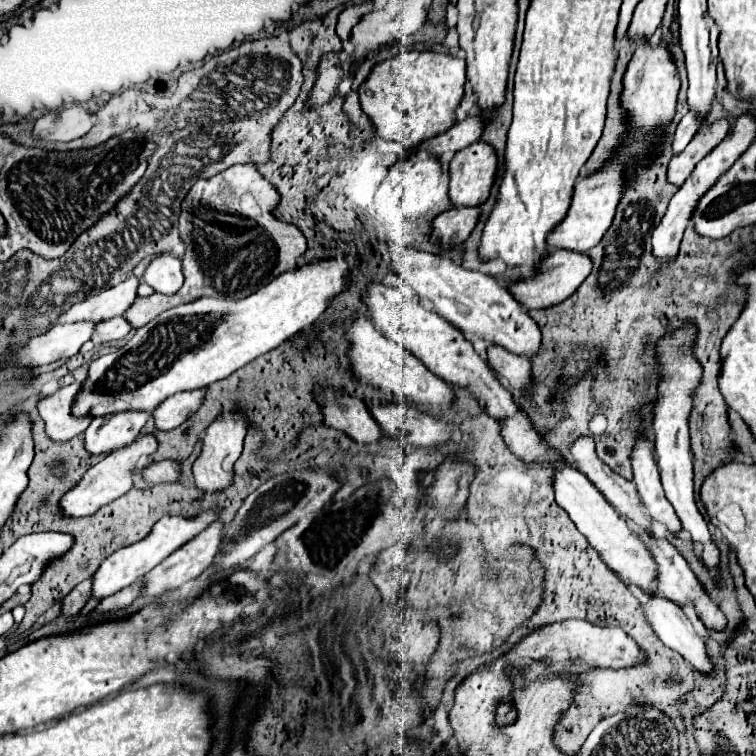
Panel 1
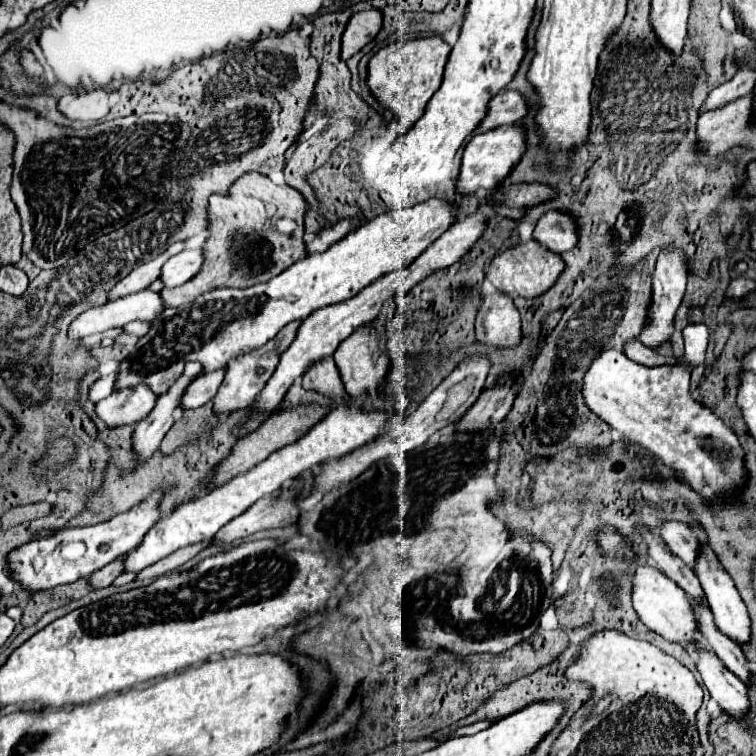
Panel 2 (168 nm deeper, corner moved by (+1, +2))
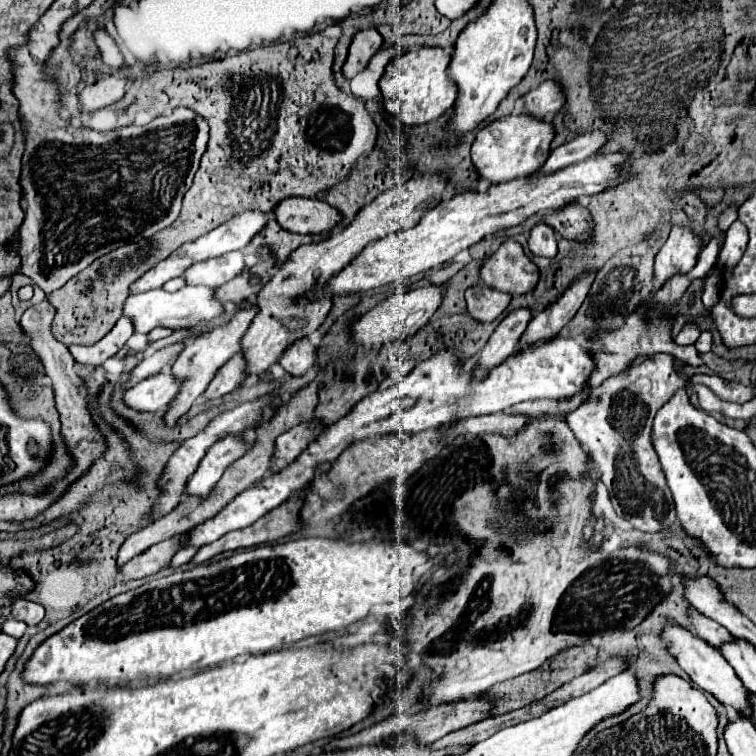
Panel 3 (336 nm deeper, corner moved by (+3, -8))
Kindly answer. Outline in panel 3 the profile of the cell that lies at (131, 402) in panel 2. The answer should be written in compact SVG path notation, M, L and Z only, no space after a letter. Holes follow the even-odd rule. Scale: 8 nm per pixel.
M159 373L125 391L123 403L133 411L163 412L178 394L180 380L172 373Z

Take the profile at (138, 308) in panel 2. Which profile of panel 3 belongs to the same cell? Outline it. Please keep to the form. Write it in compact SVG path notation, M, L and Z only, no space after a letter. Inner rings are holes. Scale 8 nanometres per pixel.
M185 285L175 293L167 293L163 289L131 295L123 303L123 317L131 319L135 333L149 333L155 327L169 327L169 329L183 329L199 323L201 319L213 319L217 317L225 305L215 299L215 289L209 287L191 287Z

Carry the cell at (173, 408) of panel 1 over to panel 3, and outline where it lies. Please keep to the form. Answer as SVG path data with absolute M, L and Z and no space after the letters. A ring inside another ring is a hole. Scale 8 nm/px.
M237 353L233 359L229 359L219 371L217 375L213 377L213 381L209 383L207 391L203 393L203 401L211 401L211 399L217 399L217 397L223 397L231 391L235 391L241 383L241 379L245 379L245 361L243 357Z

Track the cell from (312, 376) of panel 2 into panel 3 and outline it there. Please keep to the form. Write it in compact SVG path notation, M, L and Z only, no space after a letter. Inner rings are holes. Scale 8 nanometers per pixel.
M305 337L287 349L285 355L279 359L279 363L289 375L299 377L305 375L315 365L315 359L317 359L317 347L311 345L309 339Z

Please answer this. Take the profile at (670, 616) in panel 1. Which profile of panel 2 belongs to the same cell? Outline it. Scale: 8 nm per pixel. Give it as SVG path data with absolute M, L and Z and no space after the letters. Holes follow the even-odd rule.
M705 647L693 653L697 659L697 669L717 705L733 719L745 719L751 701L747 695L747 687L739 681L731 671L723 669L719 657L713 657Z

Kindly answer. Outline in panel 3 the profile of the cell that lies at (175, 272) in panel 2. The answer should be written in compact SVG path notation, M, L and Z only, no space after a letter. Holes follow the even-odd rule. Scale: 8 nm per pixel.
M231 251L227 255L215 257L215 259L205 259L205 263L195 263L185 271L185 281L187 285L203 285L203 287L219 287L233 279L237 273L241 273L245 267L243 253L241 251Z

